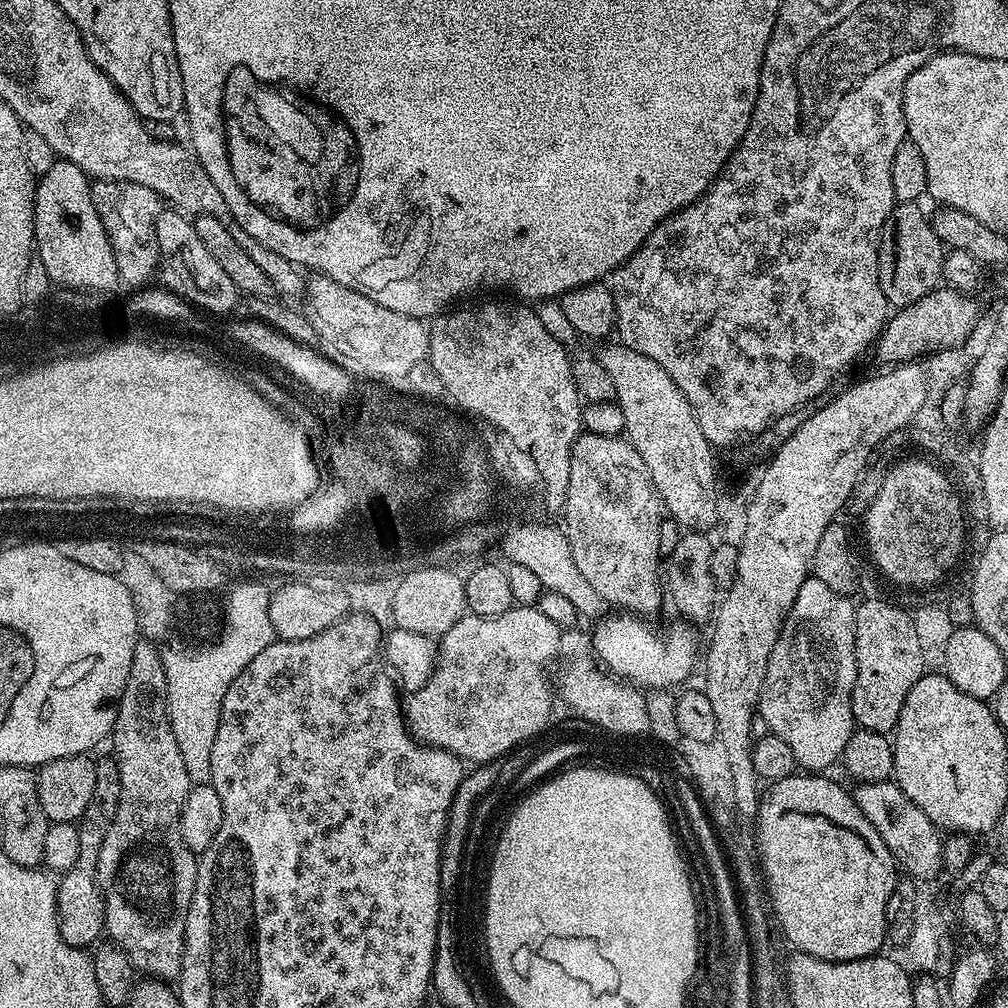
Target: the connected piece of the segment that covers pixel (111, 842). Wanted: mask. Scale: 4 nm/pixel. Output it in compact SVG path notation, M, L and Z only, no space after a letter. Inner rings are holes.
M140 644L140 648L136 648L134 662L130 666L130 678L126 678L126 690L122 690L122 698L116 708L110 745L116 751L114 759L120 797L100 847L96 881L104 896L104 931L107 939L125 952L137 973L172 982L180 975L184 957L186 914L194 898L198 856L190 846L186 846L180 829L182 806L194 785L186 774L182 750L178 750L178 742L174 742L174 730L168 721L168 683L166 670L160 669L160 663L156 659L156 652L152 652L148 644Z

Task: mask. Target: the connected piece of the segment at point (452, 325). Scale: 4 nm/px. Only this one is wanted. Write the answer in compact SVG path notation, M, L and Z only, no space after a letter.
M516 302L520 304L480 304L477 308L460 308L457 307L452 315L448 316L448 319L440 320L439 324L436 324L436 329L432 335L432 357L435 360L434 367L438 372L438 375L442 377L442 381L445 382L445 390L449 397L452 396L452 400L461 408L464 412L469 412L472 416L477 416L480 420L485 420L488 424L493 424L496 428L501 428L503 435L507 439L511 439L516 436L516 440L520 440L520 444L524 444L524 448L532 448L532 456L536 456L536 464L540 464L540 472L544 472L544 480L548 480L548 488L552 488L552 496L556 496L556 492L560 492L560 488L567 488L568 483L570 482L570 462L571 462L571 450L575 444L575 440L578 439L582 433L582 397L580 392L576 388L576 383L572 377L572 360L570 355L568 356L569 349L565 345L558 342L558 338L552 337L548 331L542 326L542 322L538 319L538 314L536 313L536 308L529 306L524 302Z

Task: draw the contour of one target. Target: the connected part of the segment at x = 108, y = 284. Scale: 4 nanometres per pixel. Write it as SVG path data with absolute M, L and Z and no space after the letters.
M56 159L54 166L39 177L36 185L35 251L53 285L91 286L110 291L118 284L118 266L110 238L94 210L89 176L74 162Z

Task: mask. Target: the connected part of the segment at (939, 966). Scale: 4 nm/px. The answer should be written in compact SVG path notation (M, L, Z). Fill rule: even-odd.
M939 875L917 883L916 894L919 900L916 903L914 930L911 931L910 941L889 949L891 961L897 962L911 976L927 975L944 980L951 975L956 964L958 947L954 944L951 932L952 927L957 927L958 924L956 896L950 892L950 884L944 879L943 875Z

